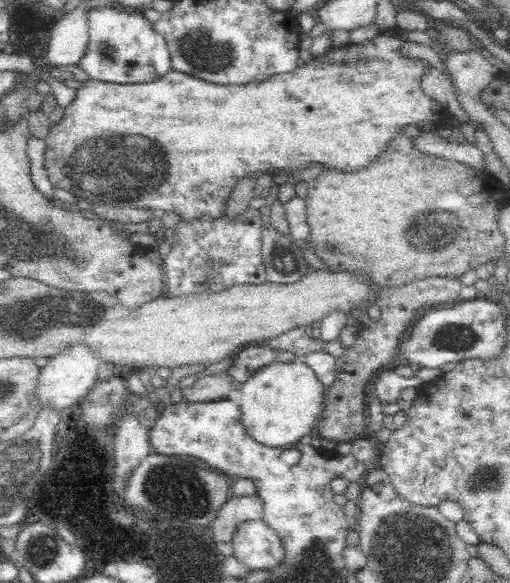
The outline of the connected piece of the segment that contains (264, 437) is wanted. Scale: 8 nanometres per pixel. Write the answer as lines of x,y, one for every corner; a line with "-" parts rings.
301,358
293,363
273,364
260,369
257,375
241,385
236,398
242,427
254,441
266,448
291,448
293,443
299,442
304,435
314,434
315,425
322,413
325,391
324,386
316,380
314,371
306,366

